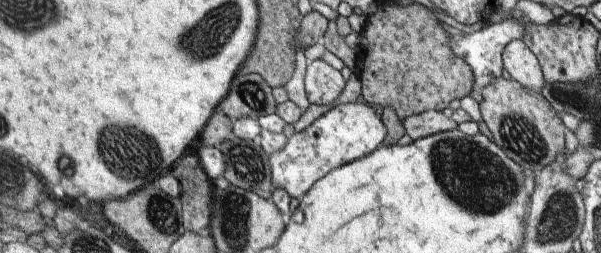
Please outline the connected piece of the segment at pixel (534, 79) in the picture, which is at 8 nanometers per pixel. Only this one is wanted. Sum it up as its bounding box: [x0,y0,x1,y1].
[502,40,545,91]

